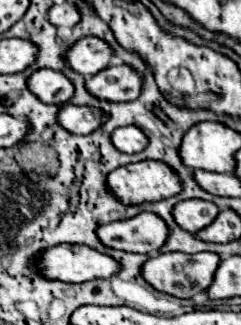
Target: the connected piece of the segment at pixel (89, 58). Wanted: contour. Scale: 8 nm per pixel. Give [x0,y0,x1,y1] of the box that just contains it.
[64,37,112,77]

